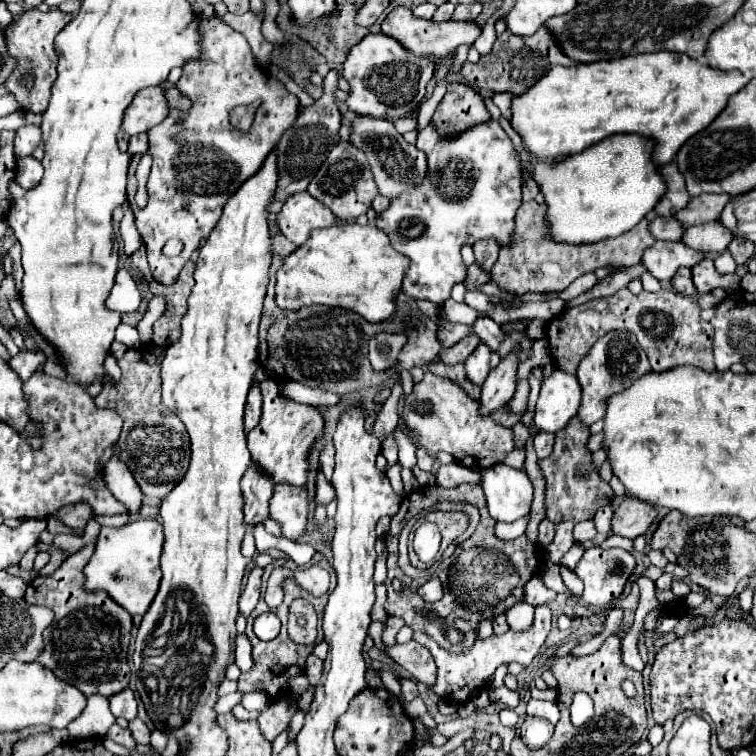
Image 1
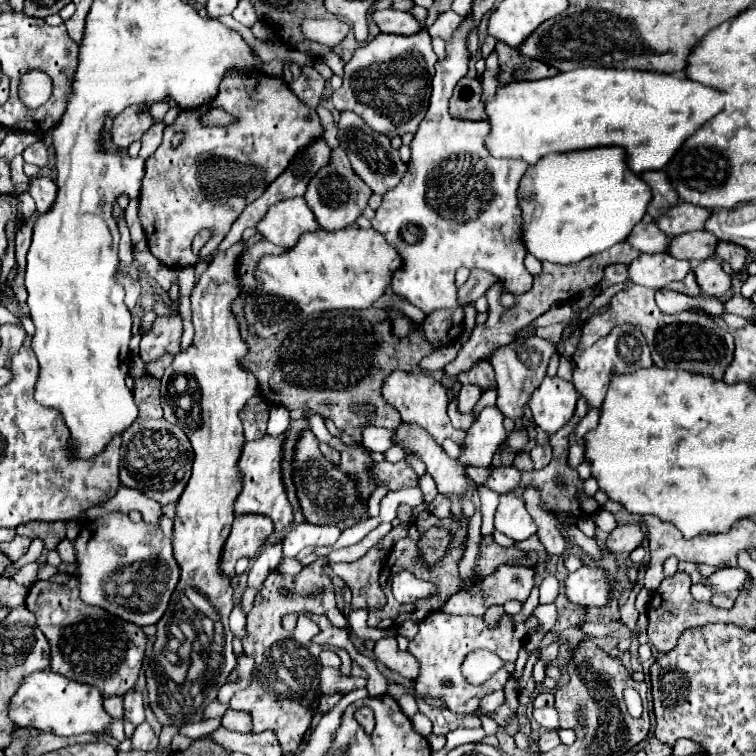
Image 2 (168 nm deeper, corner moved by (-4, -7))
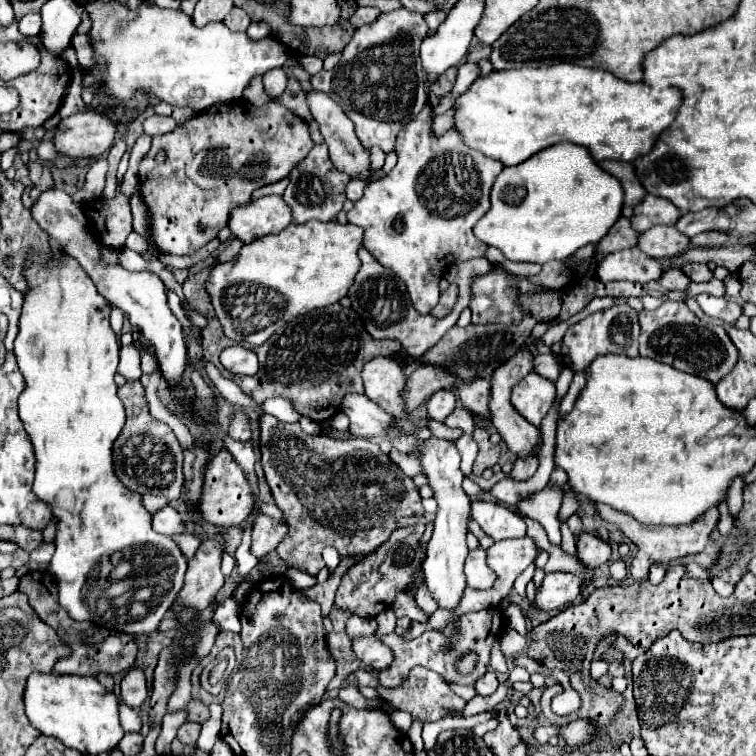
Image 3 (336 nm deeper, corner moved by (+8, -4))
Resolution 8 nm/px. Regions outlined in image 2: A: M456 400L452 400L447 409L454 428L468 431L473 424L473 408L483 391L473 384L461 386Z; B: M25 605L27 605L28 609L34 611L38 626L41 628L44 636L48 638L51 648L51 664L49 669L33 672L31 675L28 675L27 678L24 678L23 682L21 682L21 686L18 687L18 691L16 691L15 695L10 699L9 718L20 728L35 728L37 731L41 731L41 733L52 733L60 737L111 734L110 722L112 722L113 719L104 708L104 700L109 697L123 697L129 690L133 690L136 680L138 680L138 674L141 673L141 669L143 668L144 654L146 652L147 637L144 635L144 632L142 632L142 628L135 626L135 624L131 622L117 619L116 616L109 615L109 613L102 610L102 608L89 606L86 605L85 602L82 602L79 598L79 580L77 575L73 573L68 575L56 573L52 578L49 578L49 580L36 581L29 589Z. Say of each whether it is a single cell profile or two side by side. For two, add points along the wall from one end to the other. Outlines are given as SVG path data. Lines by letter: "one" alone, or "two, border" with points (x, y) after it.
A: two, border (456, 400), (456, 408), (462, 414), (472, 413)
B: two, border (49, 669), (71, 679), (91, 683), (105, 697)

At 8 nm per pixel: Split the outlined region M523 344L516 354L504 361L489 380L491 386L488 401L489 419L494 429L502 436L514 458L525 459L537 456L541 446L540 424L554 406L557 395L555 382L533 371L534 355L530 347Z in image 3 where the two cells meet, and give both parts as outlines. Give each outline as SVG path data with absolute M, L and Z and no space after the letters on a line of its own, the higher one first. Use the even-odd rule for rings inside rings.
M528 343L523 344L513 357L504 361L504 363L500 365L500 368L495 370L494 374L491 376L491 380L489 380L491 386L490 398L488 401L489 419L494 429L502 436L502 440L515 456L514 458L520 459L525 459L529 456L537 456L537 452L541 446L539 427L535 427L535 425L525 421L524 417L521 417L520 413L513 408L511 402L511 394L514 386L534 369L535 357L528 346Z
M532 371L514 386L511 402L525 421L540 428L544 417L554 406L556 395L555 382Z

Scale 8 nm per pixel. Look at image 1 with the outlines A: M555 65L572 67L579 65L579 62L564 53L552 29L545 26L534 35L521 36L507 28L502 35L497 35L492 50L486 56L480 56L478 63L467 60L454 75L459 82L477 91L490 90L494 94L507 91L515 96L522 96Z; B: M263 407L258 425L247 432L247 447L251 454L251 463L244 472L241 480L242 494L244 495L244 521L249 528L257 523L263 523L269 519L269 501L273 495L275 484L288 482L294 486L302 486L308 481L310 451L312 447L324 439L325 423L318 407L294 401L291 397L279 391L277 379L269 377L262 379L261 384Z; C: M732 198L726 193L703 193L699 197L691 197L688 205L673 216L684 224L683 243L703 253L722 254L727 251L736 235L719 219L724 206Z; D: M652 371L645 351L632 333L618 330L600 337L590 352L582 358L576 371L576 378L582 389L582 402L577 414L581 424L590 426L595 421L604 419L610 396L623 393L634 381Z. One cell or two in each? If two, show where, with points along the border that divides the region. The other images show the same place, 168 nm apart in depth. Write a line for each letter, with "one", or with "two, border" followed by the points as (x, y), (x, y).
A: one
B: two, border (251, 462), (254, 462), (263, 472), (267, 472), (275, 483)
C: two, border (718, 221), (713, 220), (707, 223), (688, 225), (685, 228)
D: one

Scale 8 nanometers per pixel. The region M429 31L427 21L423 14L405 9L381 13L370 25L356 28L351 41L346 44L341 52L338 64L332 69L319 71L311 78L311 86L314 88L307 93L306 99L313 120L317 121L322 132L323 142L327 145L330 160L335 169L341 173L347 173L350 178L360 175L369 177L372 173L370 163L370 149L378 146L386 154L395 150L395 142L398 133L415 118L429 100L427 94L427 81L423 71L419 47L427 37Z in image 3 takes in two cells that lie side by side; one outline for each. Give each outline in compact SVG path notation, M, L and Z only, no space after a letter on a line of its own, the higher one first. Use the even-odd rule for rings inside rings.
M404 6L390 13L381 13L380 17L370 25L356 28L356 32L344 47L335 67L319 71L311 77L311 86L339 102L346 115L352 119L356 136L365 149L370 150L378 146L386 154L395 150L398 133L404 125L415 118L429 100L427 81L419 54L419 47L423 39L427 37L428 31L423 14L405 9Z
M316 88L307 93L306 99L313 120L317 121L319 129L322 132L323 142L327 145L330 160L332 160L335 169L341 173L347 173L350 178L357 178L360 175L369 177L372 173L372 163L370 163L370 151L361 145L360 139L356 136L355 126L352 119L346 115L339 102L334 101L328 94L323 93Z

